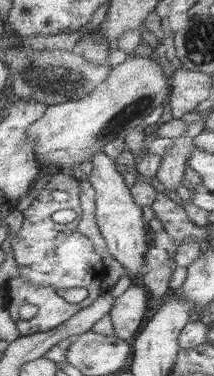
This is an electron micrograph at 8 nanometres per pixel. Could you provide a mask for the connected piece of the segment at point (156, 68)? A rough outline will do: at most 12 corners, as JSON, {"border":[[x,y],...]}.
{"border":[[155,55],[128,56],[92,94],[29,128],[37,161],[79,164],[172,92]]}

